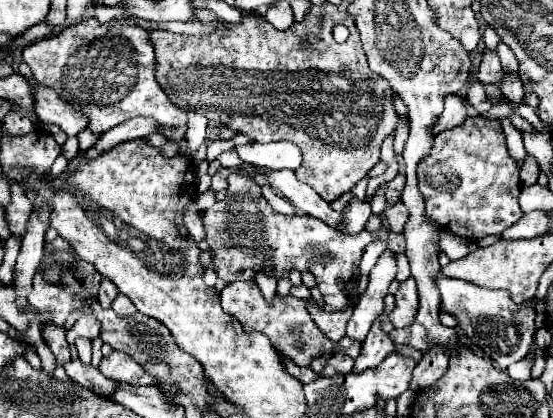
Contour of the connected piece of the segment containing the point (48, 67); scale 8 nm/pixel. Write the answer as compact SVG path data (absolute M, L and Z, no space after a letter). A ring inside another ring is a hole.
M125 24L111 28L113 30L69 30L69 26L65 26L59 34L25 46L23 60L39 84L57 90L63 100L71 102L75 110L89 118L89 130L95 136L129 118L147 116L159 122L159 132L169 140L169 146L177 146L185 136L187 112L179 110L155 82L155 54L147 30ZM113 38L117 44L97 48L97 44L109 44Z

